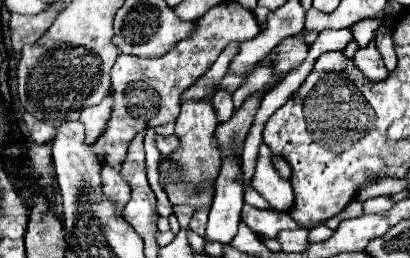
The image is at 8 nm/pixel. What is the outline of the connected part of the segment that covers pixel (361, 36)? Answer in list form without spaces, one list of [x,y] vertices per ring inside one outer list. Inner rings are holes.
[[[364,20],[364,22],[354,24],[352,34],[354,34],[354,40],[358,42],[358,46],[360,46],[360,48],[366,48],[380,26],[382,26],[380,20]]]

